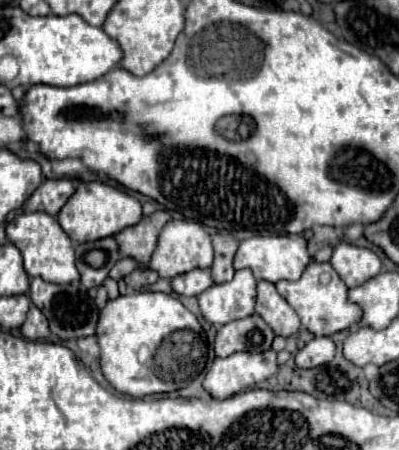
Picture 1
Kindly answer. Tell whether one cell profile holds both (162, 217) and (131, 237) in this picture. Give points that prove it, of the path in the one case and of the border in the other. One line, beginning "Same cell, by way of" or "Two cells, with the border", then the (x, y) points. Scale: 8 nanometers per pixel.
Same cell, by way of (140, 232)

